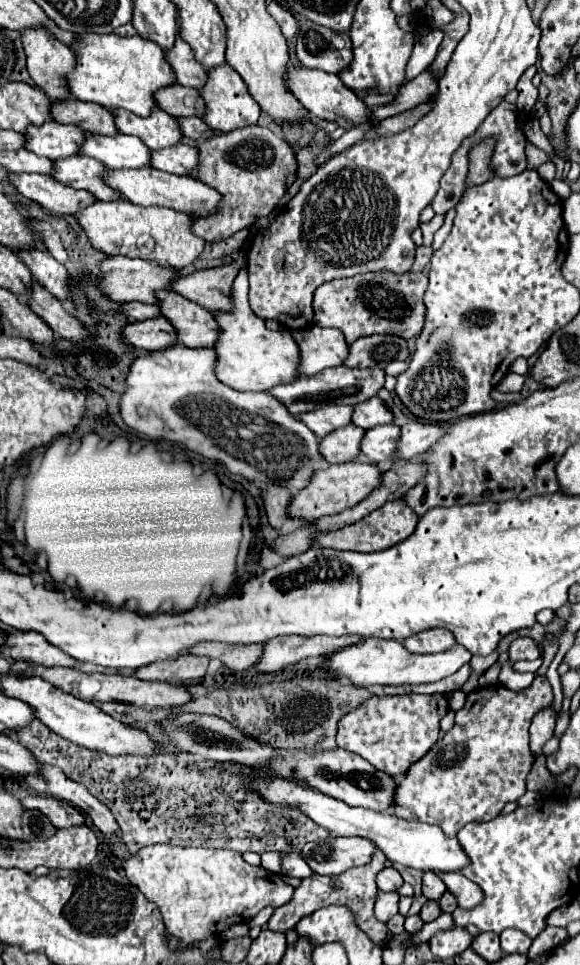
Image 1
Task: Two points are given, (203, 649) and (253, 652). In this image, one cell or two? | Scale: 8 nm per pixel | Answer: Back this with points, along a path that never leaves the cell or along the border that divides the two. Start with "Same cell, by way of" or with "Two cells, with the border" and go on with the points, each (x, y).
Same cell, by way of (228, 653)

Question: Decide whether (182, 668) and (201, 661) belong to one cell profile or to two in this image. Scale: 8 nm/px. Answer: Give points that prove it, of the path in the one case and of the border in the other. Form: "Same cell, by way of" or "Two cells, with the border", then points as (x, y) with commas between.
Same cell, by way of (192, 667)

